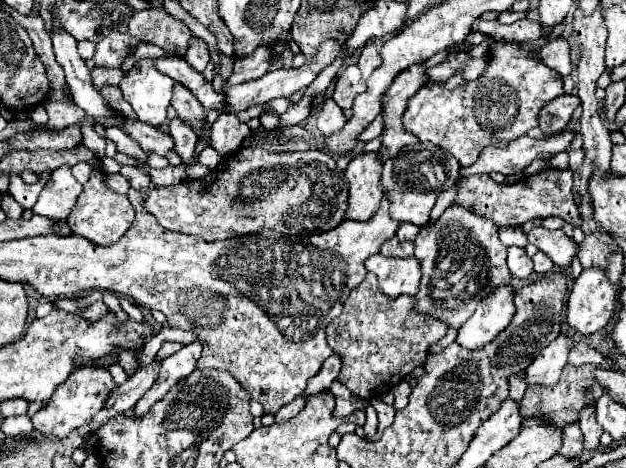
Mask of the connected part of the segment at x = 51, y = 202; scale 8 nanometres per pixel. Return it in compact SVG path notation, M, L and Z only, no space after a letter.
M62 166L48 178L32 212L38 216L62 220L70 212L70 206L74 206L74 200L80 196L80 192L82 184L78 184L69 166Z

